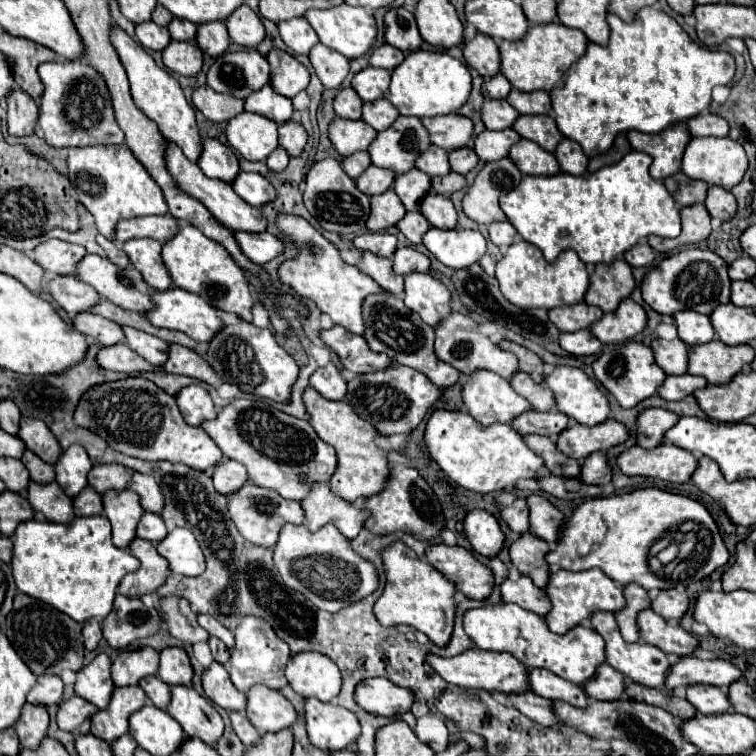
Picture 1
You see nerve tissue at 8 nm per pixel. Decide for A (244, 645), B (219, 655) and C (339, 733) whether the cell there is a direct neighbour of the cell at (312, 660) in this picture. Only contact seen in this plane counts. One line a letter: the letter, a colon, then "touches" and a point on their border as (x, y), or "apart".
A: touches (284, 671)
B: apart
C: touches (319, 700)

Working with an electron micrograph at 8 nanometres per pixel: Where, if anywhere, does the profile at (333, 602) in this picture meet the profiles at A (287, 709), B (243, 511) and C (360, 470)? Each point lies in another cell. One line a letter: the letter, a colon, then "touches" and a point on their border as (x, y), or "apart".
A: apart
B: touches (282, 527)
C: apart

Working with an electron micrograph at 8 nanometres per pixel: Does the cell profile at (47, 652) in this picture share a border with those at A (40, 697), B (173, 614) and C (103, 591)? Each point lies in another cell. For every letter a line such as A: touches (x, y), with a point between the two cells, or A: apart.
A: touches (49, 673)
B: apart
C: touches (51, 605)

